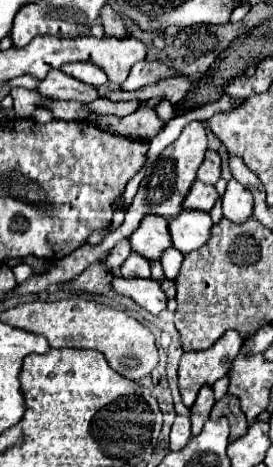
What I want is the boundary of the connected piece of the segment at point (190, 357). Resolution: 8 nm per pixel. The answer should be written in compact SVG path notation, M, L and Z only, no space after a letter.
M236 330L224 332L214 346L202 352L184 352L178 368L178 388L184 404L190 408L204 384L214 384L228 372L232 358L240 352L242 336Z

